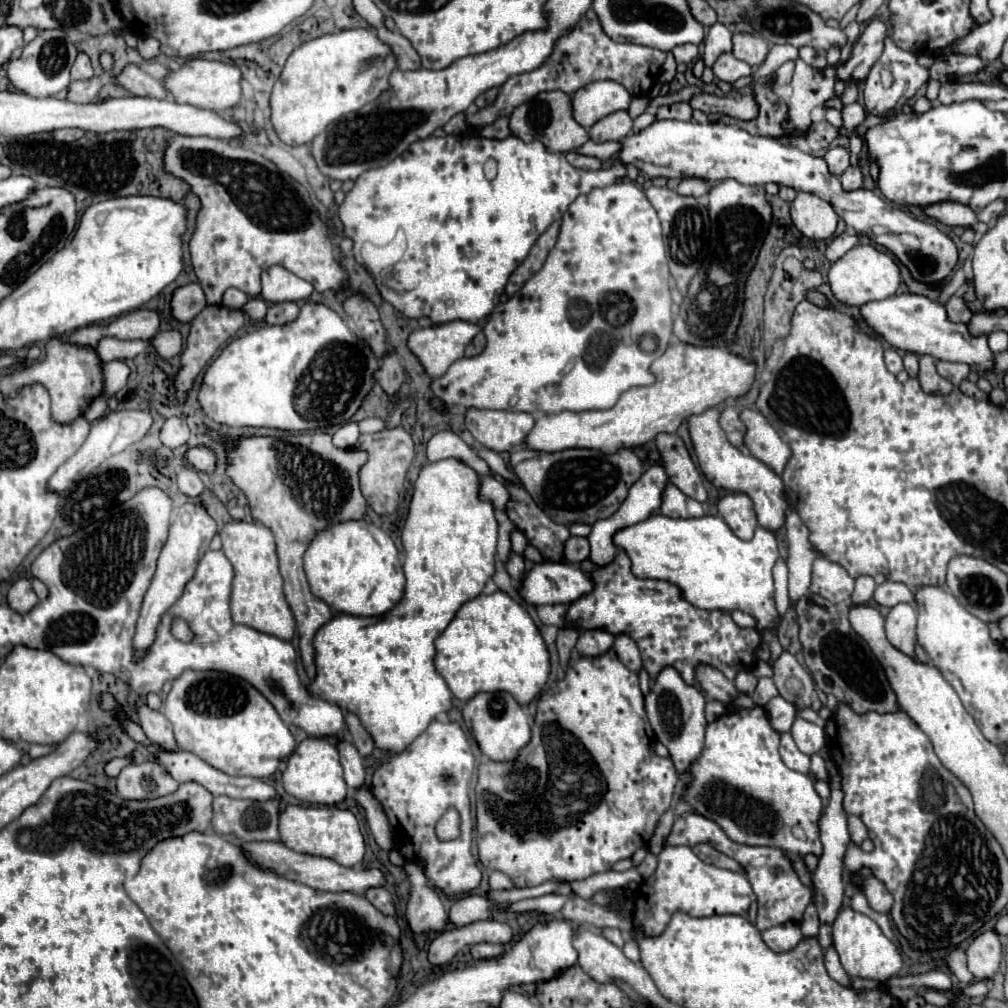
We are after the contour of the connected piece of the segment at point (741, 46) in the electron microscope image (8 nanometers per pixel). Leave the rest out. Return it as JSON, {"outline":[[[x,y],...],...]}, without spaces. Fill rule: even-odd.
{"outline":[[[735,34],[733,36],[733,56],[747,62],[749,66],[761,66],[769,52],[767,42],[757,34]]]}

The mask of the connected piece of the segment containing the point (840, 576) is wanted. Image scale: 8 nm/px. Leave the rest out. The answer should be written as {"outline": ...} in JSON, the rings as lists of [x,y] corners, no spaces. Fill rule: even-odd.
{"outline":[[[819,558],[819,562],[813,564],[813,580],[809,586],[811,594],[819,594],[833,604],[841,604],[849,600],[853,584],[853,578],[839,564],[825,558]]]}

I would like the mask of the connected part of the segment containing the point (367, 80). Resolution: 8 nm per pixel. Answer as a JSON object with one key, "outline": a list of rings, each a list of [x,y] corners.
{"outline":[[[371,28],[339,30],[301,44],[287,58],[271,92],[271,124],[289,146],[309,144],[333,120],[375,100],[387,90],[387,78],[397,68],[391,48]]]}

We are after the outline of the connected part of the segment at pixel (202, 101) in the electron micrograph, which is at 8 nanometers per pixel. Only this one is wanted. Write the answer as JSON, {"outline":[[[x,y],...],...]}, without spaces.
{"outline":[[[195,58],[191,62],[183,64],[177,72],[171,72],[163,86],[167,88],[167,92],[179,104],[191,104],[191,106],[197,106],[197,108],[223,112],[223,110],[229,110],[229,108],[239,104],[239,100],[241,100],[241,80],[243,80],[243,74],[237,66]]]}

